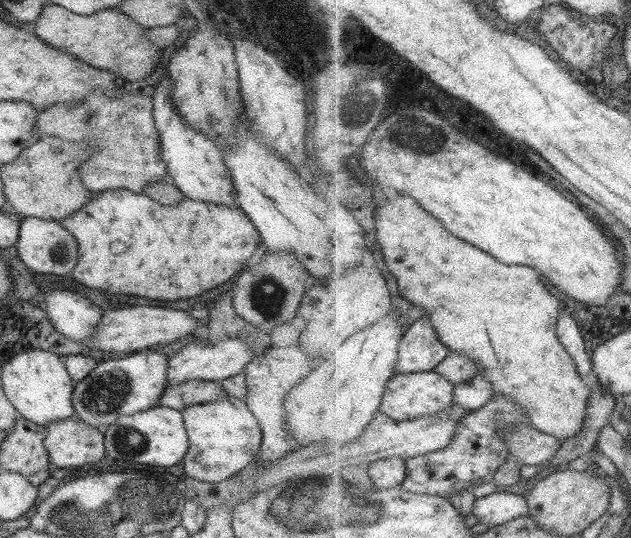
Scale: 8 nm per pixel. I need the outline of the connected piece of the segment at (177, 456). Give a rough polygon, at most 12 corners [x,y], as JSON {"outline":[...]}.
{"outline":[[154,406],[103,429],[124,472],[180,463],[189,438],[180,411]]}

